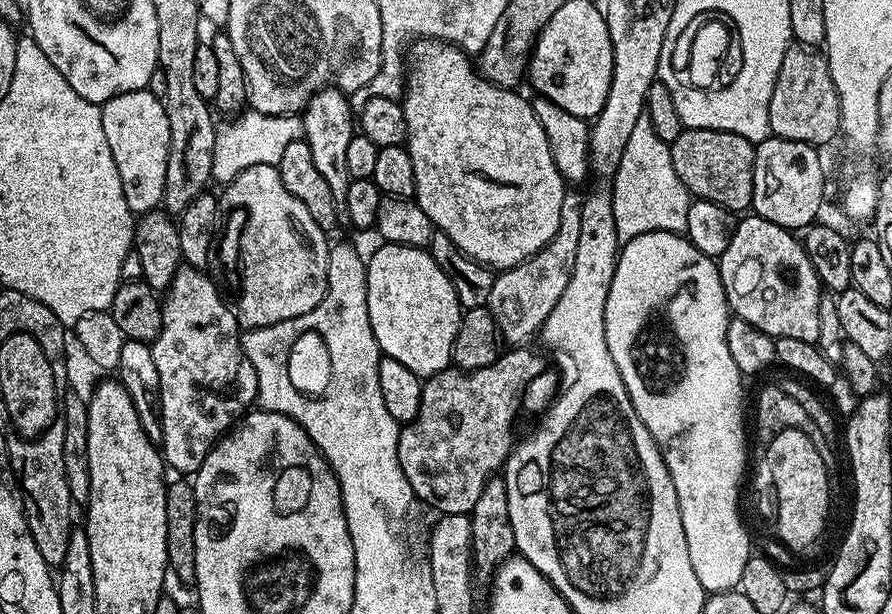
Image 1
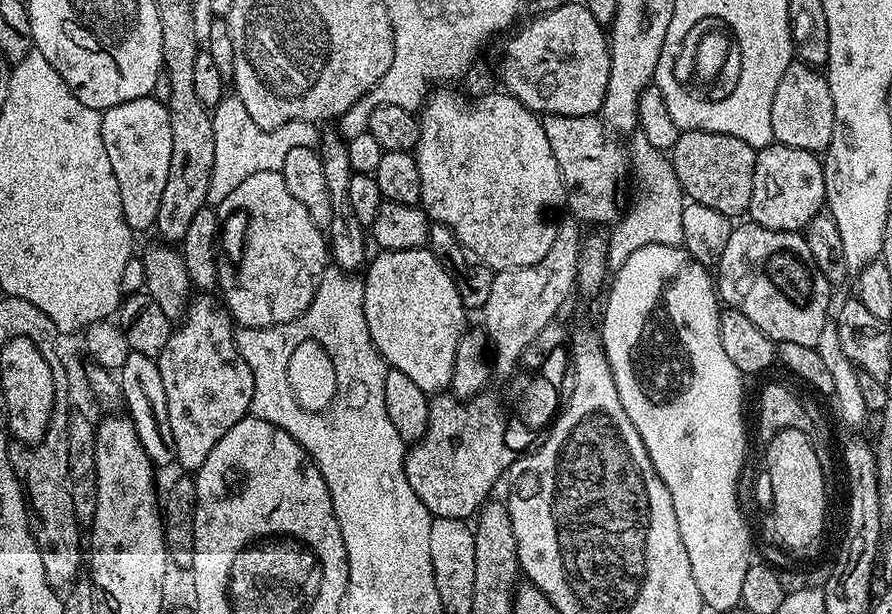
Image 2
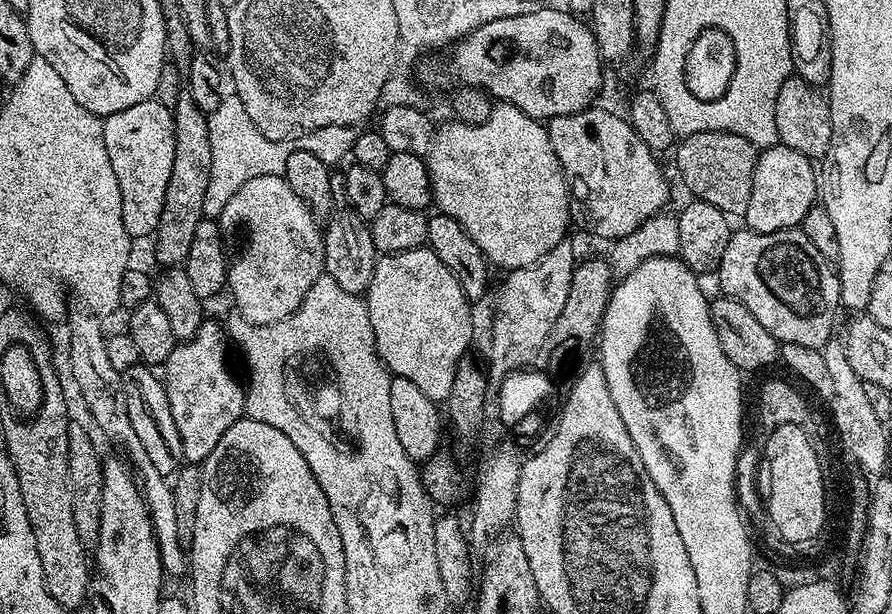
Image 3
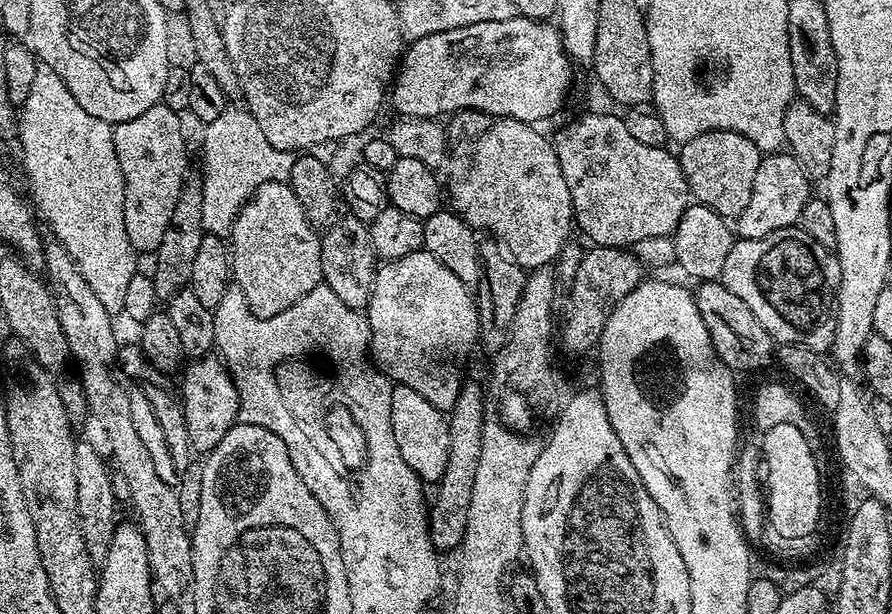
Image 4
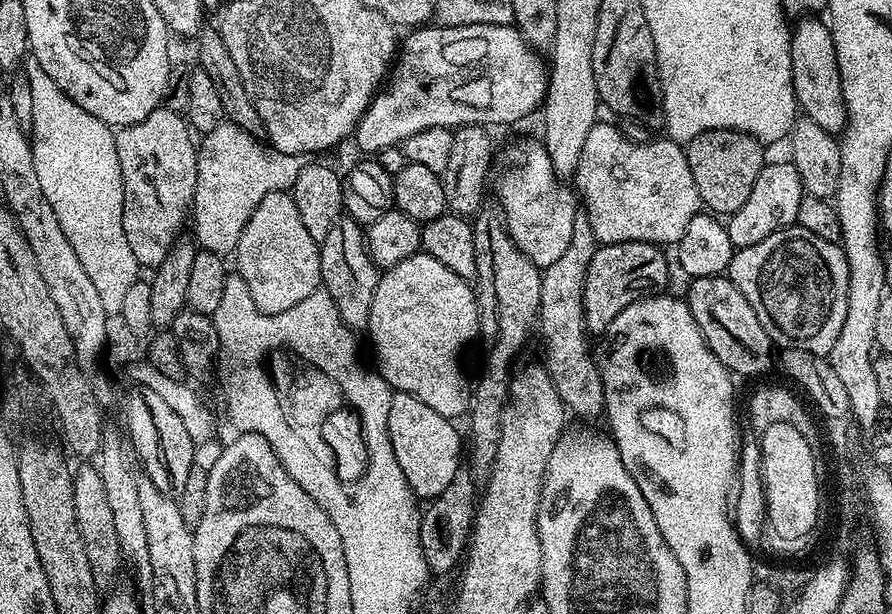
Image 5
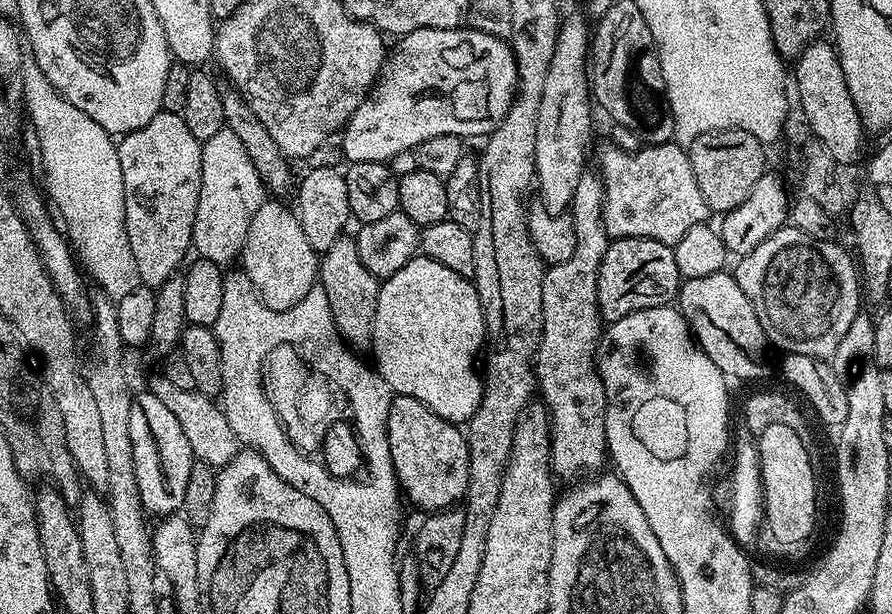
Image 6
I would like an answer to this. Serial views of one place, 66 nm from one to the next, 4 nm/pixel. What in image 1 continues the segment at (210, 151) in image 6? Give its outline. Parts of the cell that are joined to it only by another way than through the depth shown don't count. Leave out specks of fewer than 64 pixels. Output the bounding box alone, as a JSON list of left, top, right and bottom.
[212,109,305,184]

